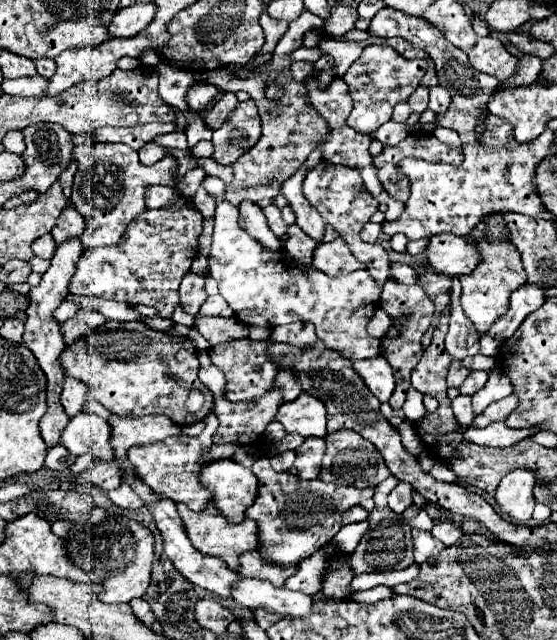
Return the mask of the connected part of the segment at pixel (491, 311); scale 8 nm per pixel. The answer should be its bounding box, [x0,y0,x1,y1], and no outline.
[461,215,527,335]

